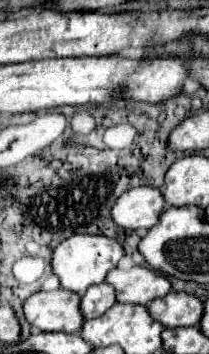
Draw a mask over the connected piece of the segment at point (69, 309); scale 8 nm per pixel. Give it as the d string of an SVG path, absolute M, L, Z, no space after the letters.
M38 291L24 301L24 315L38 331L76 333L84 323L80 297L74 291Z

